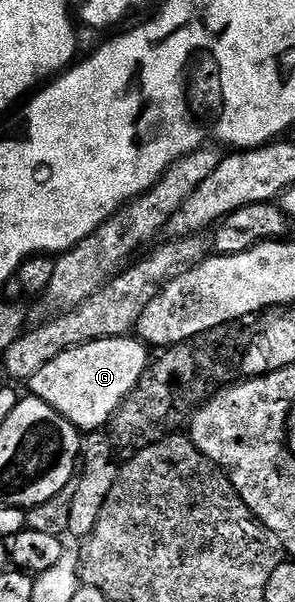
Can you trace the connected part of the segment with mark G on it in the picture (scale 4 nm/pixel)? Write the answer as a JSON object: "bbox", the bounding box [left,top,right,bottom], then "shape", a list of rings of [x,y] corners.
{"bbox":[28,335,151,431],"shape":[[[134,335],[84,343],[64,351],[64,355],[56,355],[52,363],[36,371],[28,382],[28,389],[33,396],[44,399],[48,407],[64,415],[64,419],[78,430],[98,431],[109,426],[110,416],[122,400],[142,384],[148,373],[149,352],[151,350]]]}

